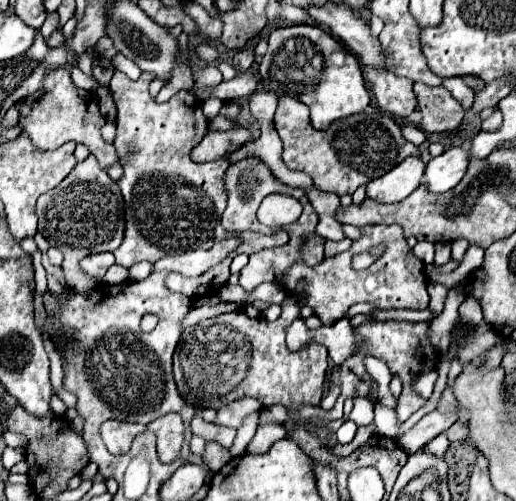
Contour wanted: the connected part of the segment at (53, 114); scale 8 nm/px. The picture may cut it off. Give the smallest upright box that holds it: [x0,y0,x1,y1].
[17,65,119,169]

